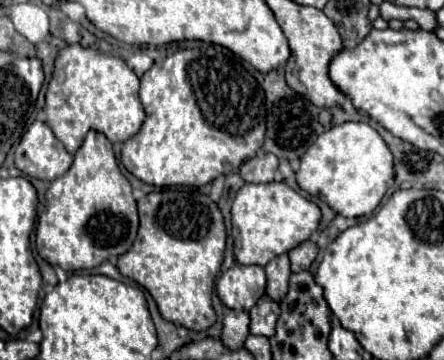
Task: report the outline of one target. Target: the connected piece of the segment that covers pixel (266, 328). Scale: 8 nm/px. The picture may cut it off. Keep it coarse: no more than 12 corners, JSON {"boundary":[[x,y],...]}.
{"boundary":[[256,304],[250,310],[250,332],[272,336],[278,320],[278,306],[262,316]]}

